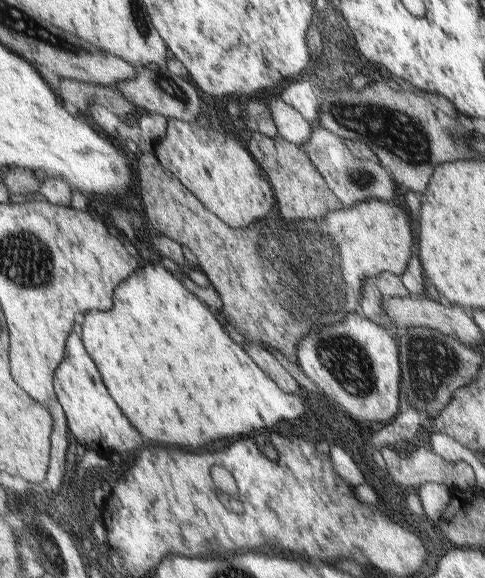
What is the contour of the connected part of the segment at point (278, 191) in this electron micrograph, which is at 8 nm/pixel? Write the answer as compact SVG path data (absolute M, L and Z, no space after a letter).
M253 131L247 148L256 157L257 164L265 169L266 175L271 177L273 192L277 197L277 211L285 220L304 218L321 222L329 211L343 209L342 202L329 190L322 176L298 145L291 144L278 134L269 138Z

